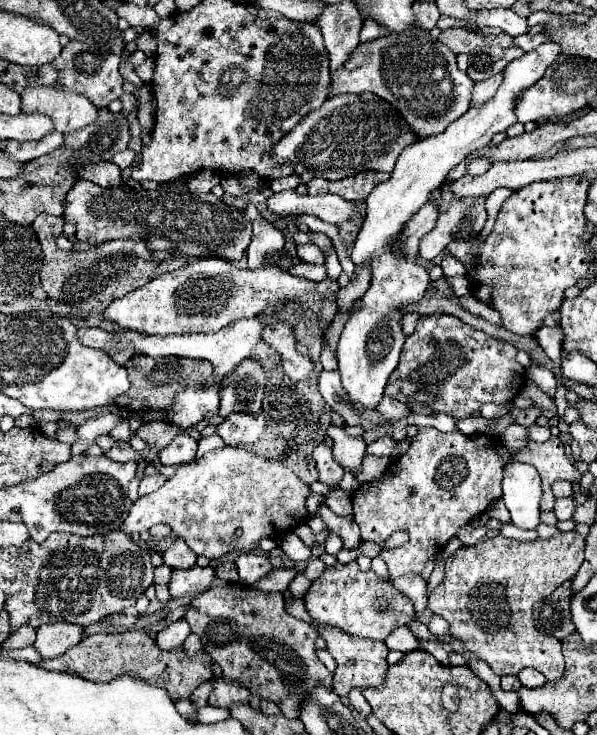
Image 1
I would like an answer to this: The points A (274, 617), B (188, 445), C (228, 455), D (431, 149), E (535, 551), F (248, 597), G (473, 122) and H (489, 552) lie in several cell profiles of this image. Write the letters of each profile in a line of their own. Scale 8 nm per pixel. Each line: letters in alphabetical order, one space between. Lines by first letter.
A F
B
C
D G
E H

